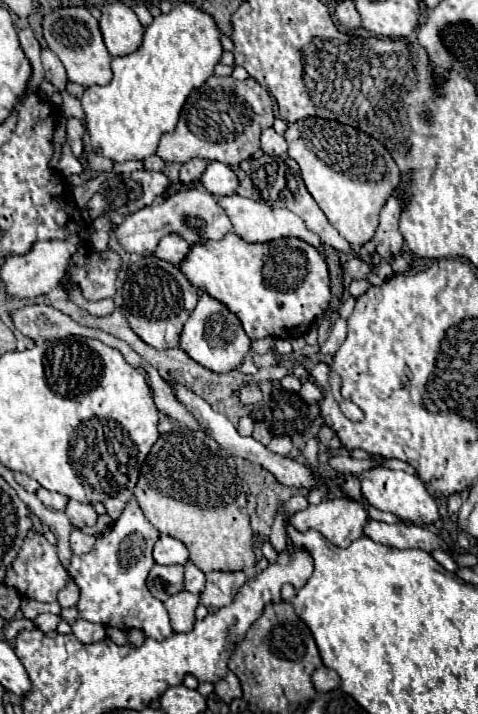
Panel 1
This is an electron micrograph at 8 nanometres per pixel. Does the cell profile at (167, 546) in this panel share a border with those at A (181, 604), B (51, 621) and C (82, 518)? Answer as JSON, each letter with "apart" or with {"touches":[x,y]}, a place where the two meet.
{"A":"apart","B":"apart","C":"apart"}

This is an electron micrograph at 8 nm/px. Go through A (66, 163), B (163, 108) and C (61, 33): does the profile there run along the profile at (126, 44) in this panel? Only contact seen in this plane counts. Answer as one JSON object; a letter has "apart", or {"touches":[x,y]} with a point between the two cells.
{"A":"apart","B":{"touches":[133,51]},"C":{"touches":[103,40]}}

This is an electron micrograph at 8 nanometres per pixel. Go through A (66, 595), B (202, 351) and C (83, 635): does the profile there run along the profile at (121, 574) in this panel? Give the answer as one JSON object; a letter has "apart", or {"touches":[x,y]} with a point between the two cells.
{"A":{"touches":[76,587]},"B":"apart","C":{"touches":[92,622]}}

